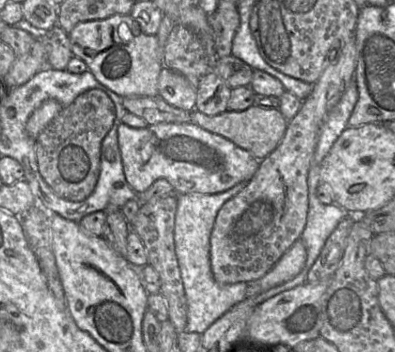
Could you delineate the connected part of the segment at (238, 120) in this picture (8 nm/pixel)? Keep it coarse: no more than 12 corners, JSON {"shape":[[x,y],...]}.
{"shape":[[253,104],[191,122],[261,161],[280,143],[288,120]]}

